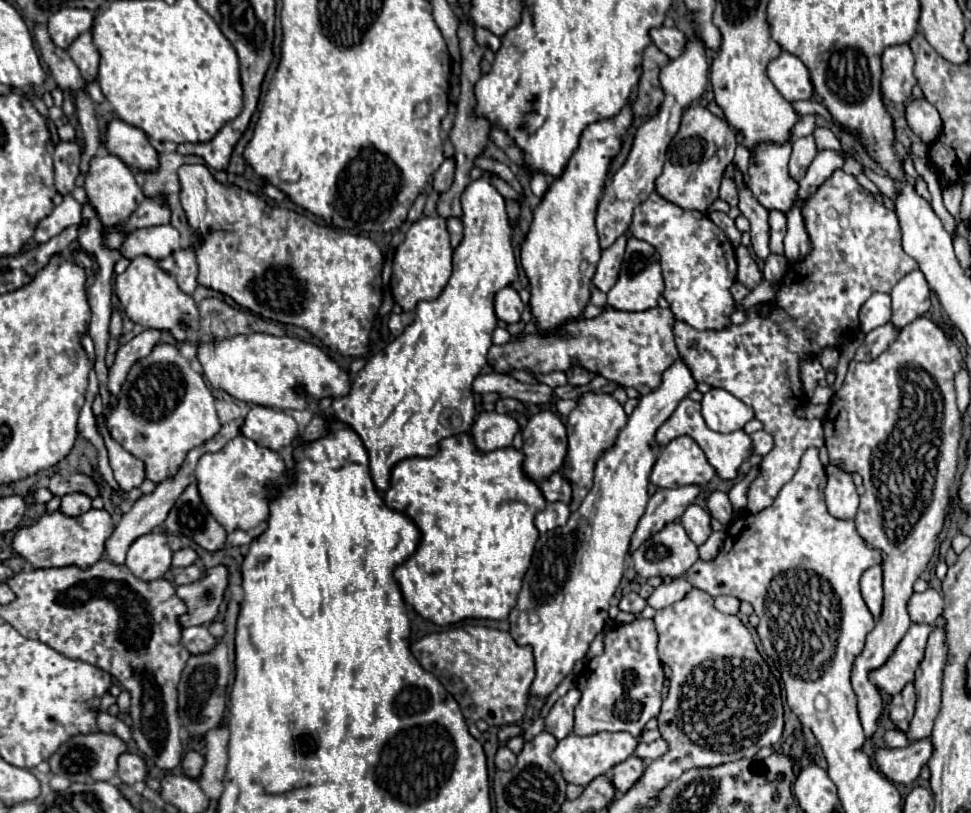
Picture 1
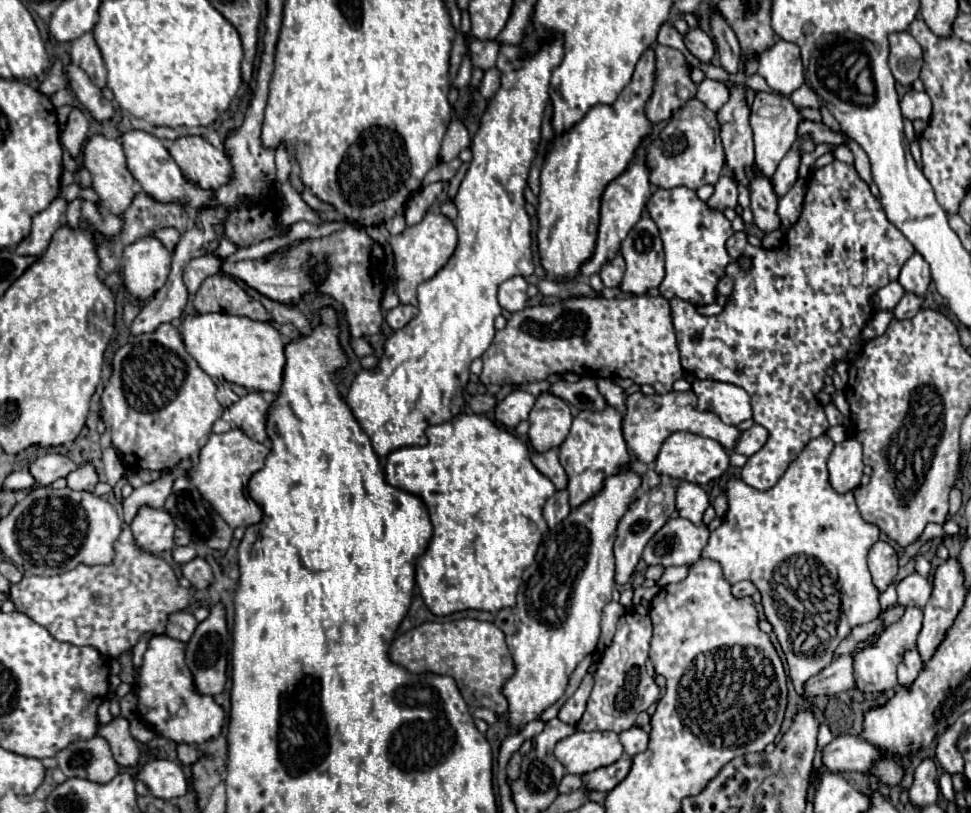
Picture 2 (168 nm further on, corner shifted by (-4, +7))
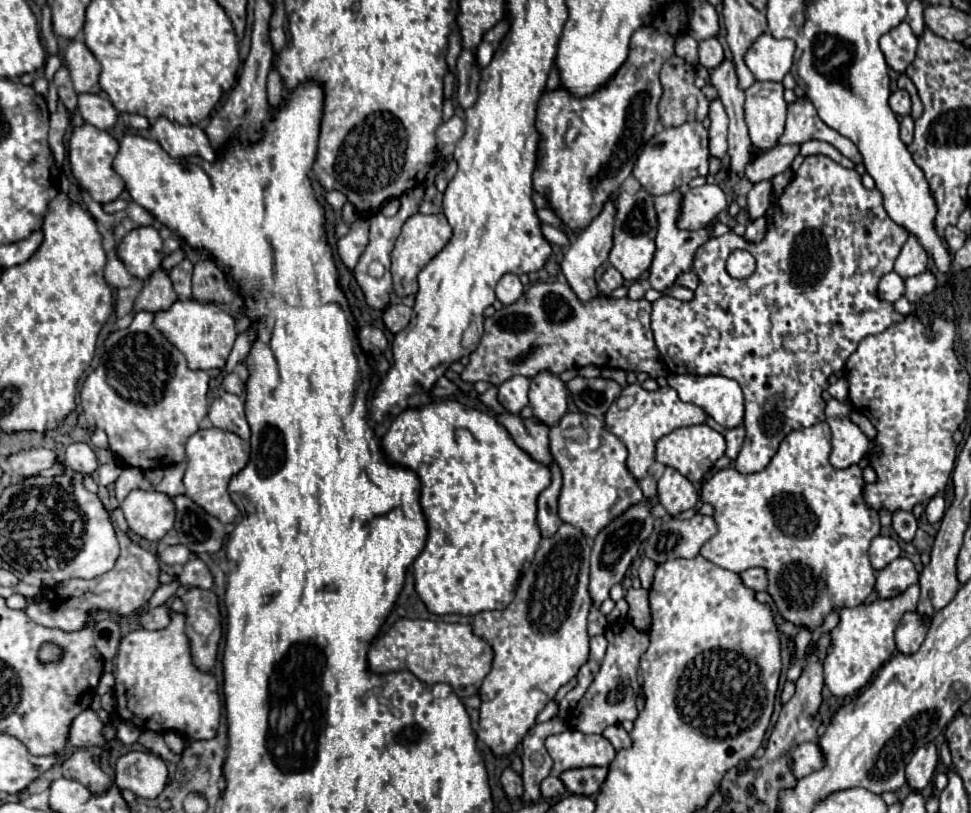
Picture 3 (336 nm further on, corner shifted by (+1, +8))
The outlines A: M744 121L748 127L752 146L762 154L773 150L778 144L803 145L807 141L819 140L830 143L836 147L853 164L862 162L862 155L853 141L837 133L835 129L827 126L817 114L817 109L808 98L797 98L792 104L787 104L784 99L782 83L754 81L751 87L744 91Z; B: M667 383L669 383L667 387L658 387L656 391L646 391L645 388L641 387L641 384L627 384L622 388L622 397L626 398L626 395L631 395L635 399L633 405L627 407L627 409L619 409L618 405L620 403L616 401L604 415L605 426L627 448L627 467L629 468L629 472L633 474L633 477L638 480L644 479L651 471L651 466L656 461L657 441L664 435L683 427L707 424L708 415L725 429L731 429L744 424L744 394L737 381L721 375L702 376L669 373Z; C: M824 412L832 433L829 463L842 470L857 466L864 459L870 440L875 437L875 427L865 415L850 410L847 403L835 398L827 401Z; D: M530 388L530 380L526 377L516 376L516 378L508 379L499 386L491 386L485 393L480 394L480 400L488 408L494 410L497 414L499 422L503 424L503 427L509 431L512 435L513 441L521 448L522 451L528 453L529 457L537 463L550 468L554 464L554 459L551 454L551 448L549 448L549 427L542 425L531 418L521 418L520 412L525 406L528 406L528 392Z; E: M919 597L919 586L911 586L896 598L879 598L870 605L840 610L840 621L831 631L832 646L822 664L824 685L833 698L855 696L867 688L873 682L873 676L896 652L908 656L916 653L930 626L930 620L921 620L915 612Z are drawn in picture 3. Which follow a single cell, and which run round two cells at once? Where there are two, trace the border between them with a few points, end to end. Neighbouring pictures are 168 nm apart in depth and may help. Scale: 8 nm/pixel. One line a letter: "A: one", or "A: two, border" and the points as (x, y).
A: two, border (788, 104), (783, 132), (780, 135), (780, 143)
B: two, border (668, 386), (676, 392), (676, 396), (679, 399), (685, 402), (693, 402), (708, 414)
C: two, border (850, 410), (848, 417), (870, 439)
D: two, border (498, 386), (497, 401), (510, 413), (519, 414)
E: two, border (914, 611), (907, 611), (901, 617), (894, 630), (893, 639), (897, 651)

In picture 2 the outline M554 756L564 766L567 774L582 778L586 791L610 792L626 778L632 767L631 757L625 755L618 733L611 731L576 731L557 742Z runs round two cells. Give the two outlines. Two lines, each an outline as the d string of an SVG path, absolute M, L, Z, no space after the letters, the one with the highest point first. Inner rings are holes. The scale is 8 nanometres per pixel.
M576 731L558 741L554 756L567 774L582 776L598 768L614 764L625 755L617 732Z
M623 755L614 764L583 774L581 776L583 787L586 791L610 792L626 778L630 767L632 767L631 757Z

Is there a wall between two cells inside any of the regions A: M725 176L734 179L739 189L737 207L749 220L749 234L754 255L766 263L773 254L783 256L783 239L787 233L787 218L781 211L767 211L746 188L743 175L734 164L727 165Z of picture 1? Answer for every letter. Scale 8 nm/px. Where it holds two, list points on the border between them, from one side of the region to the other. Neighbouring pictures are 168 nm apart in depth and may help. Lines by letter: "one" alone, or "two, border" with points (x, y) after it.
A: two, border (769, 212), (767, 216), (769, 249), (773, 253)

